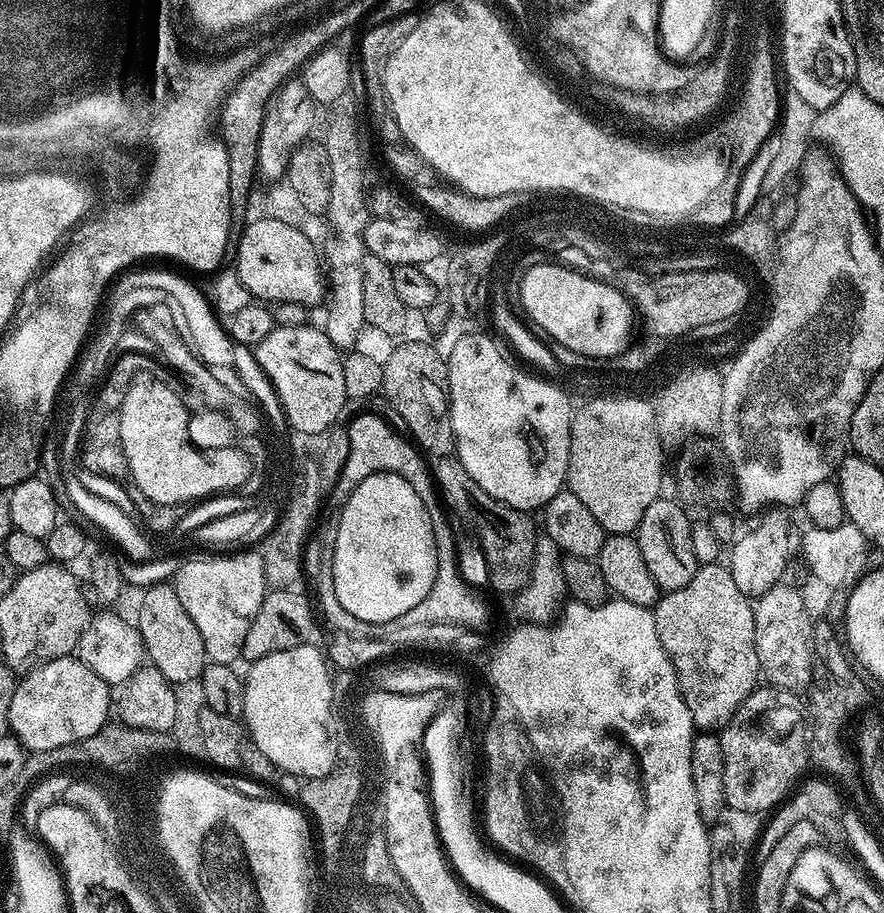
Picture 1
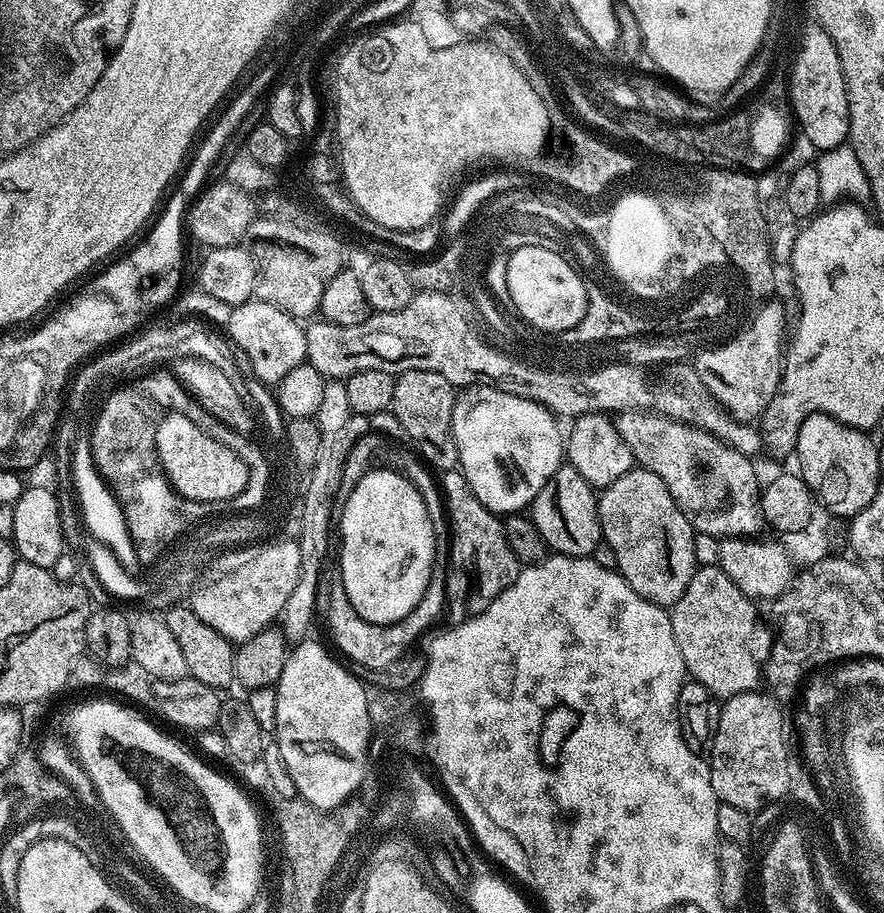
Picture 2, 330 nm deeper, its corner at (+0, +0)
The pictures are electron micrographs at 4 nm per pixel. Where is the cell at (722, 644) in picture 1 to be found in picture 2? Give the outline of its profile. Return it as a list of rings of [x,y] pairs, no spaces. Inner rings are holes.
[[[700,566],[690,578],[686,594],[670,609],[674,642],[678,642],[678,650],[682,650],[687,675],[721,701],[761,687],[762,668],[759,663],[756,665],[756,656],[752,653],[756,608],[720,567]]]

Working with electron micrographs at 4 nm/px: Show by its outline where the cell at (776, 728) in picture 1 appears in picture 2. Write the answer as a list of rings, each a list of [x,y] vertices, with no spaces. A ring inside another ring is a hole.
[[[764,690],[743,692],[721,703],[718,726],[712,733],[712,751],[707,757],[710,782],[720,803],[729,803],[742,811],[756,814],[759,808],[784,800],[781,792],[784,792],[787,782],[786,768],[790,751],[788,740],[784,737],[783,710],[776,697]]]

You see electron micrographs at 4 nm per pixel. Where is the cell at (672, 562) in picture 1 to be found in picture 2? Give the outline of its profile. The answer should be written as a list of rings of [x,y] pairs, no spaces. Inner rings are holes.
[[[634,466],[629,472],[622,474],[618,482],[599,493],[596,509],[600,515],[603,543],[614,550],[615,571],[619,572],[632,589],[642,594],[642,598],[654,602],[659,608],[671,609],[678,598],[686,594],[686,586],[690,586],[690,578],[695,574],[698,565],[694,558],[696,532],[686,514],[674,502],[670,490],[666,490],[666,482],[662,482],[662,478],[658,478],[658,474],[650,470]]]

